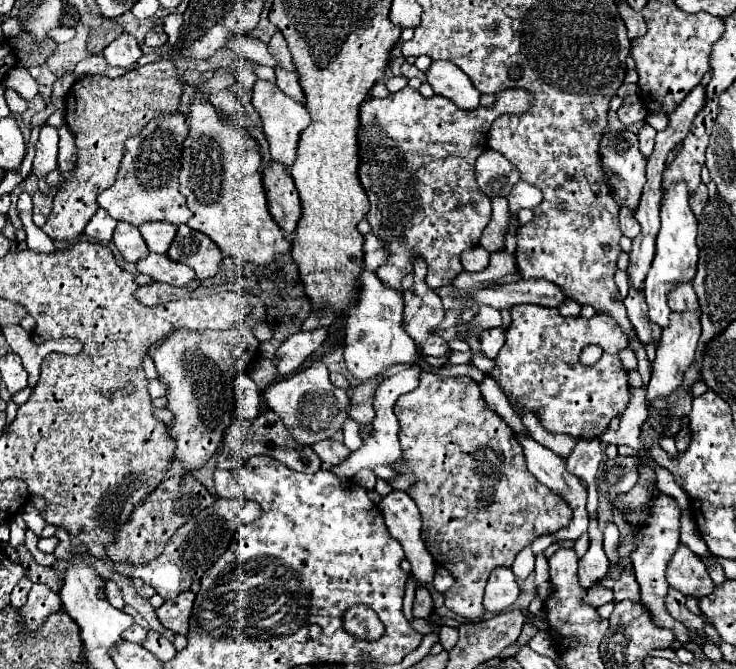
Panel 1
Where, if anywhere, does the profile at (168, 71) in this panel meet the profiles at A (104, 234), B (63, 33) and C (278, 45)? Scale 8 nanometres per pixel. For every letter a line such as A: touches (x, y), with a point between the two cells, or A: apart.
A: touches (89, 220)
B: apart
C: apart

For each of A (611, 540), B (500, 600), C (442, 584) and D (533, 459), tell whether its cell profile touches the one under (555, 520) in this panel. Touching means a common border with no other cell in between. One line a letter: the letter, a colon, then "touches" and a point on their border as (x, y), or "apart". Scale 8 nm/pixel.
A: apart
B: touches (488, 579)
C: touches (452, 576)
D: touches (546, 486)

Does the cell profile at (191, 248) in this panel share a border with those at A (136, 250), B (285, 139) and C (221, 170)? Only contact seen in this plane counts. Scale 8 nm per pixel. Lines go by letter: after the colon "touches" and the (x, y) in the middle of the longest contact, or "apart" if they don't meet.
A: apart
B: apart
C: touches (208, 236)

